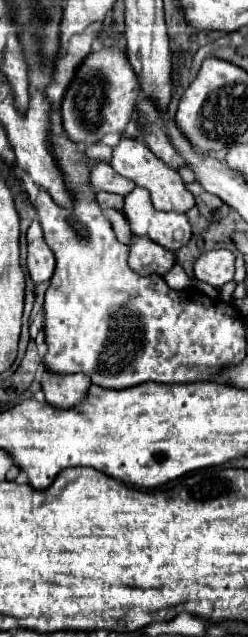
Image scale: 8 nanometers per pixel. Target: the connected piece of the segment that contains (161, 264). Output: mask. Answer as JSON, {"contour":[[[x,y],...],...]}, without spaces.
{"contour":[[[135,237],[129,253],[129,267],[139,275],[165,275],[175,265],[175,251],[155,245],[147,237]]]}

